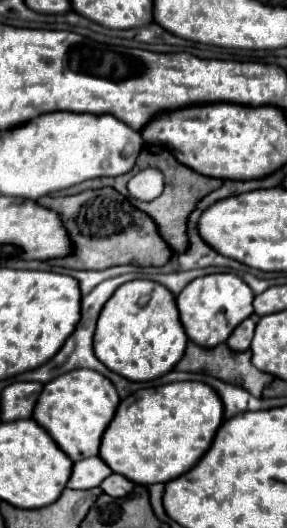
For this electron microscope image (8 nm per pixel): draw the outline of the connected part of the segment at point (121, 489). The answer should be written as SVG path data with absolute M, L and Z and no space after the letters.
M111 474L111 478L103 480L101 488L113 498L121 498L121 496L127 496L133 490L133 482L129 482L121 474Z

